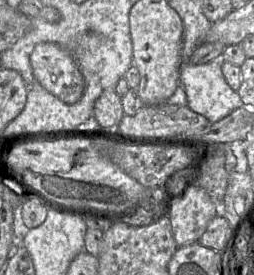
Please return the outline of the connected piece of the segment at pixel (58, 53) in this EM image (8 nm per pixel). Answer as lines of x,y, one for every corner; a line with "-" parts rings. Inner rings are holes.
53,42
37,44
30,63
35,80
62,102
72,105
84,92
84,76
72,60
72,52

